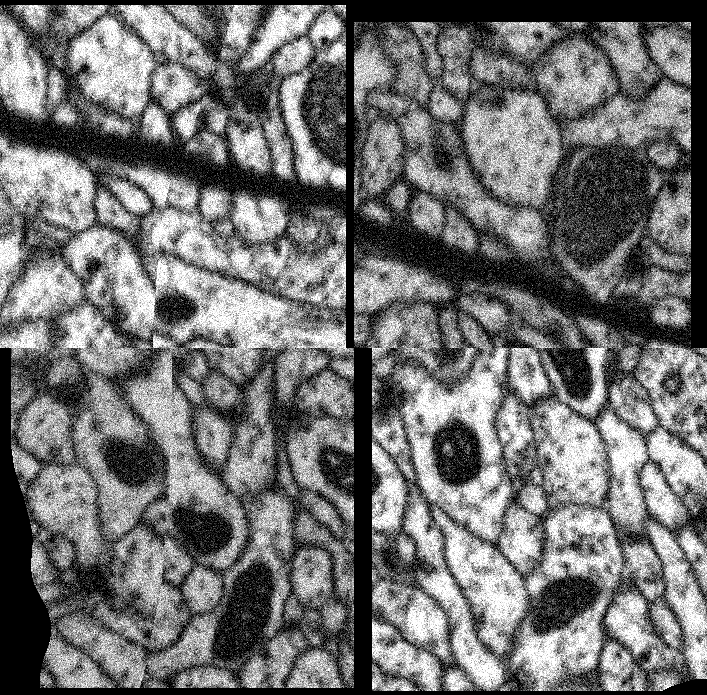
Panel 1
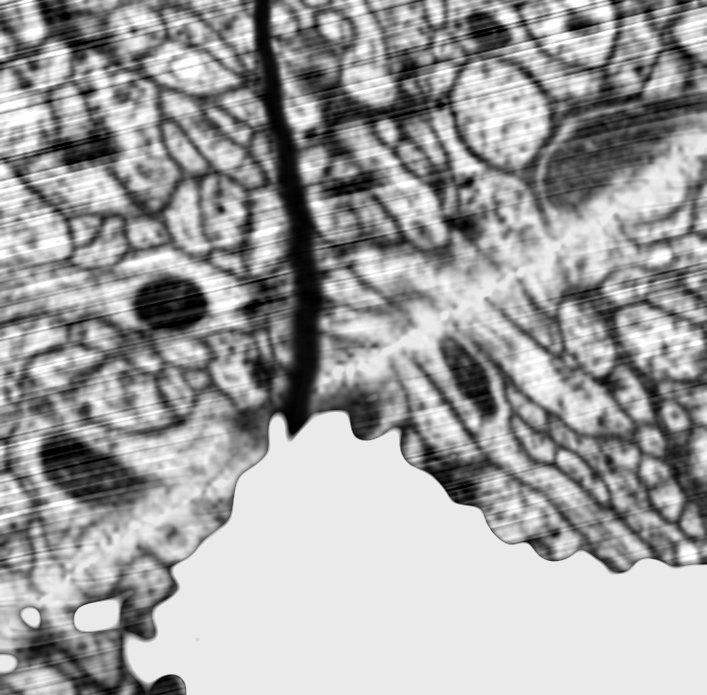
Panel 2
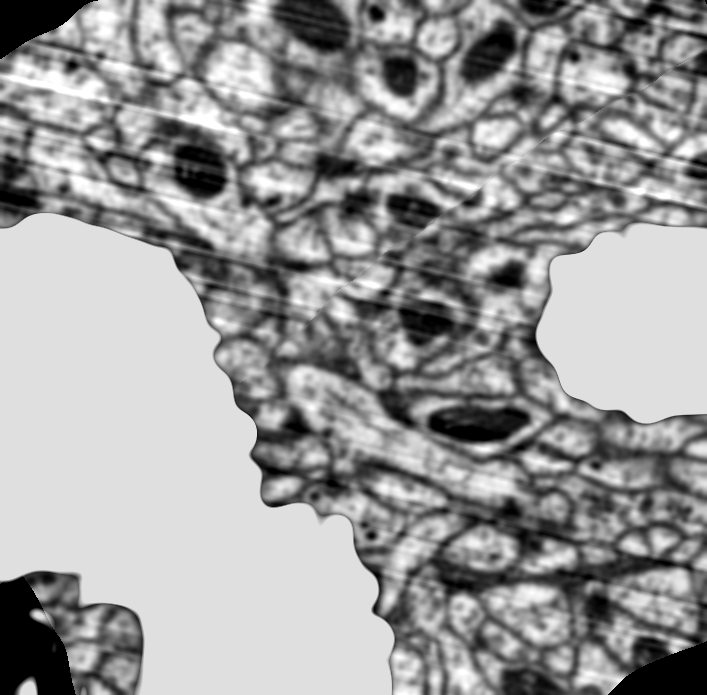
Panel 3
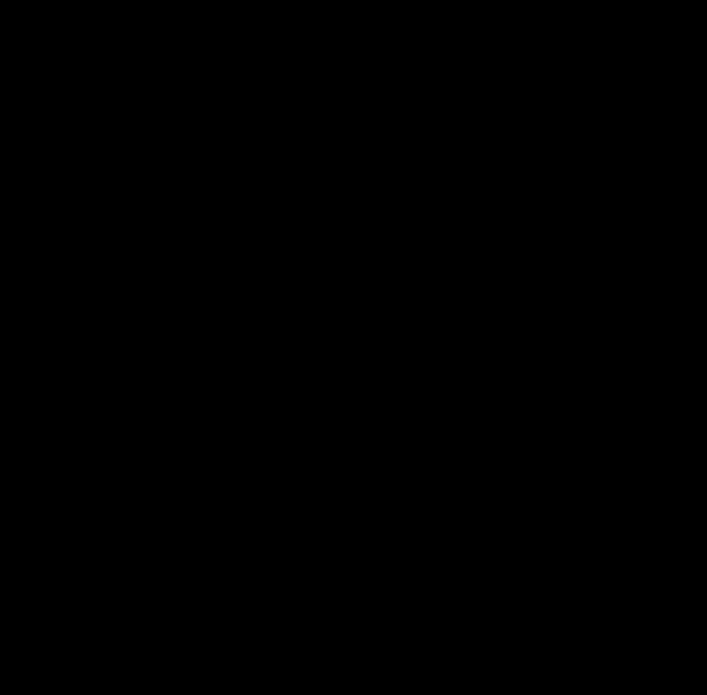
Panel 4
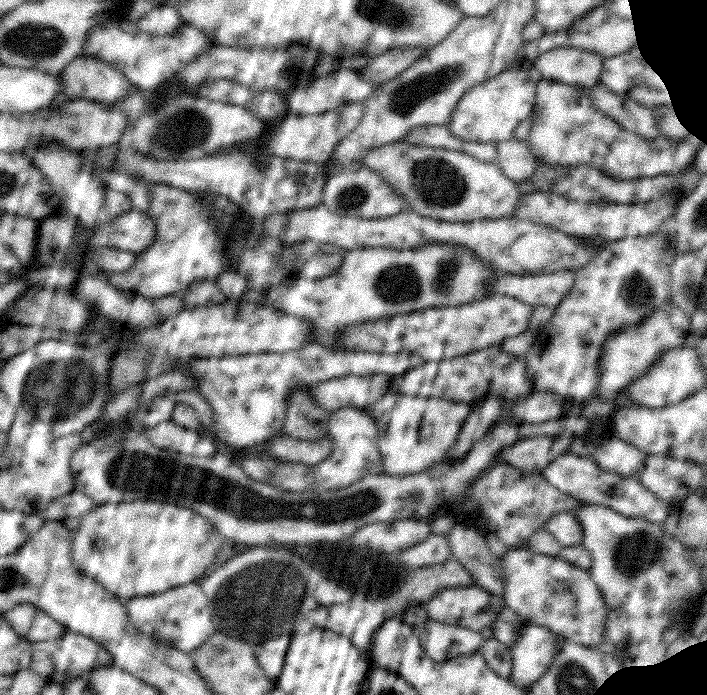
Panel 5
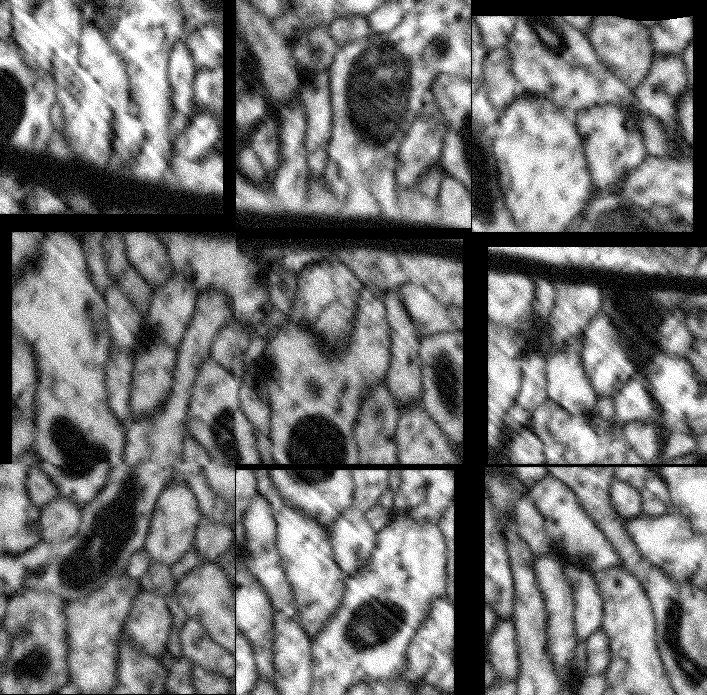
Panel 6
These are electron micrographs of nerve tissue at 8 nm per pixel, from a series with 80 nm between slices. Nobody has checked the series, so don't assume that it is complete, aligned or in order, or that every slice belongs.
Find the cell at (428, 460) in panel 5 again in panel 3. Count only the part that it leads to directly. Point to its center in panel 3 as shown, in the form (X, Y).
(483, 427)

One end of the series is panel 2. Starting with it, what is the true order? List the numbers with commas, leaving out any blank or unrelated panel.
2, 3, 1, 6, 5

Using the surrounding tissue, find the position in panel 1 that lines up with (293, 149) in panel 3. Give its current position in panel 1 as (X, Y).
(217, 398)

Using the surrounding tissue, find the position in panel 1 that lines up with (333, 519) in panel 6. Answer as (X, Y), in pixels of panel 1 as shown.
(493, 512)

